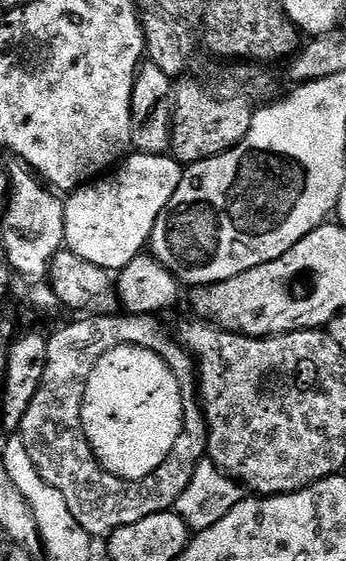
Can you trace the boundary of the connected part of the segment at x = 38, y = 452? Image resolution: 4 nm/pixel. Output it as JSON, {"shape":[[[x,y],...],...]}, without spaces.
{"shape":[[[67,329],[51,335],[48,338],[45,375],[42,376],[41,387],[34,395],[19,430],[19,436],[31,461],[36,465],[39,476],[64,495],[75,521],[95,539],[110,536],[121,527],[129,527],[129,523],[147,517],[147,508],[151,515],[167,512],[164,505],[173,509],[180,493],[192,483],[192,474],[201,461],[201,451],[207,447],[207,419],[203,416],[200,402],[195,399],[184,400],[181,441],[184,446],[187,444],[187,449],[178,450],[177,457],[180,457],[180,461],[172,459],[161,463],[161,467],[157,467],[157,471],[153,471],[153,475],[144,481],[125,481],[123,499],[119,499],[121,480],[100,468],[99,462],[92,455],[91,445],[82,433],[83,424],[80,421],[81,407],[86,404],[84,395],[89,375],[108,348],[108,340],[106,342],[93,331],[81,333],[77,329]]]}

